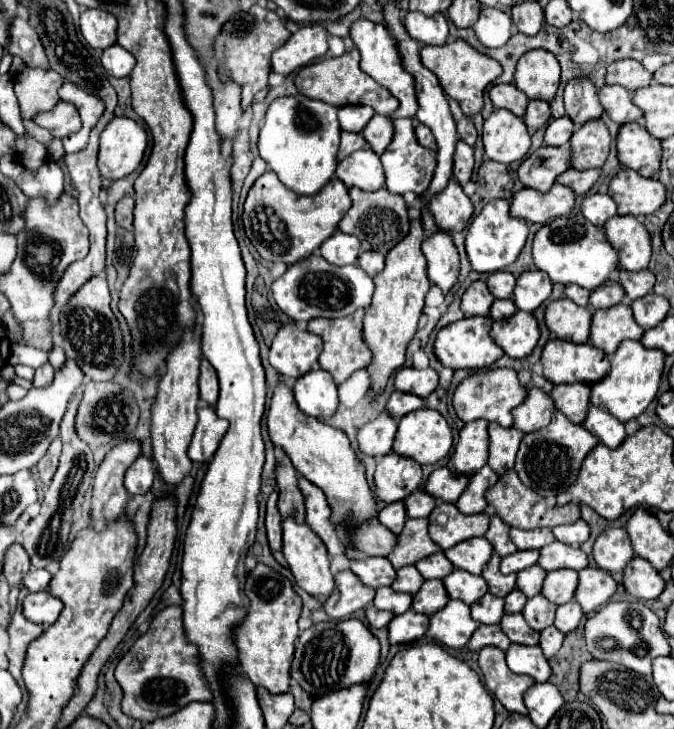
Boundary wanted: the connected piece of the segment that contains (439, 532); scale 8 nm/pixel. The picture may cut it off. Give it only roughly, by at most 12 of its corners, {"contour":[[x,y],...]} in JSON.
{"contour":[[438,502],[430,514],[430,538],[452,548],[484,536],[488,512],[462,514]]}

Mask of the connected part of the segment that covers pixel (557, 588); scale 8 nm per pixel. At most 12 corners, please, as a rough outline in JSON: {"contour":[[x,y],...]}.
{"contour":[[576,570],[546,574],[542,594],[556,606],[574,598]]}

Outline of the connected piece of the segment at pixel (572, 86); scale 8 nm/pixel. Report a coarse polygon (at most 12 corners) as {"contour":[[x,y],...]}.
{"contour":[[590,78],[566,84],[564,108],[574,124],[604,112]]}

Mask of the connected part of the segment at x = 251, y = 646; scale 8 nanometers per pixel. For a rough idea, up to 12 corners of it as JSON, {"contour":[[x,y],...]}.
{"contour":[[266,564],[248,574],[240,668],[272,694],[290,688],[302,600]]}

